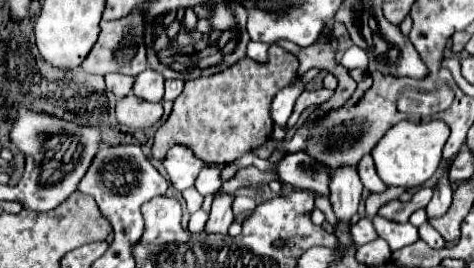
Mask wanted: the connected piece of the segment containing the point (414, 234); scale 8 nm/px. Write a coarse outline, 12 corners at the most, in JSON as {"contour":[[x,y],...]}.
{"contour":[[375,216],[377,234],[393,252],[419,240],[407,222]]}

